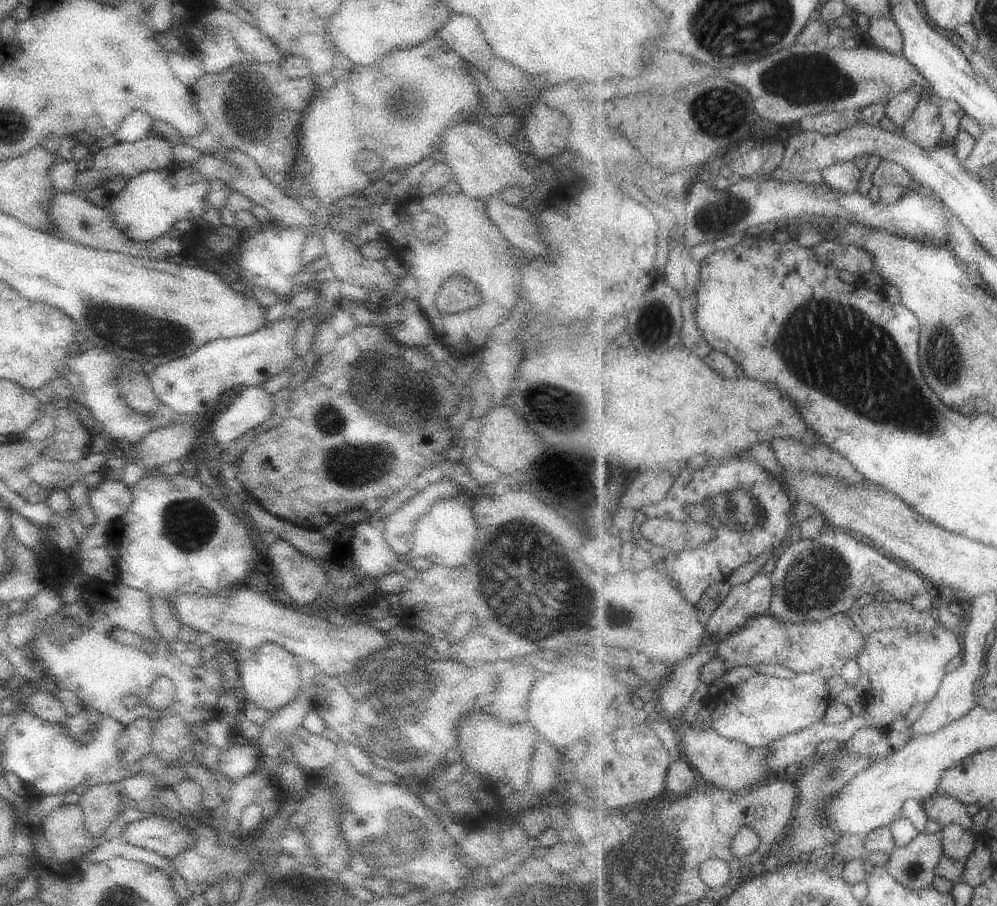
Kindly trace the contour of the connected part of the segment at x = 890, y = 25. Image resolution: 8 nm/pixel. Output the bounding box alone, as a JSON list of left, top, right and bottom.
[865,18,905,55]

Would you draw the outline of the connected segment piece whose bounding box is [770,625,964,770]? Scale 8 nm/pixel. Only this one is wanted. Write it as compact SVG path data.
M942 625L936 626L933 631L920 630L914 634L908 634L907 629L903 628L873 632L866 630L866 644L857 658L873 685L866 696L865 712L862 715L854 713L852 718L836 724L828 724L822 719L801 733L784 738L782 742L778 742L778 746L772 746L774 756L770 758L770 764L782 770L808 756L815 758L818 755L818 746L824 740L835 739L846 746L860 731L872 727L882 730L906 716L916 704L927 705L936 698L946 675L952 670L951 662L963 654L961 634L961 630L949 630Z

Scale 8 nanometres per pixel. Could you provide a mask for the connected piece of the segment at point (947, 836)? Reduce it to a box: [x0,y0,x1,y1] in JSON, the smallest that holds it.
[942,823,978,861]

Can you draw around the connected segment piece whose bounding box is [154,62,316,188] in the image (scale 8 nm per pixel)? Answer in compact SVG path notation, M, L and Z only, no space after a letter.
M259 62L249 65L240 64L233 66L224 73L204 73L199 82L191 86L192 98L198 112L203 116L203 129L195 137L183 137L179 130L162 119L155 119L154 129L157 134L171 142L171 144L190 144L206 155L212 155L222 149L238 149L250 155L258 163L262 172L269 178L273 185L281 188L292 188L290 174L298 164L299 137L303 118L307 106L312 102L316 91L316 78L308 76L289 79L279 66L266 66Z

